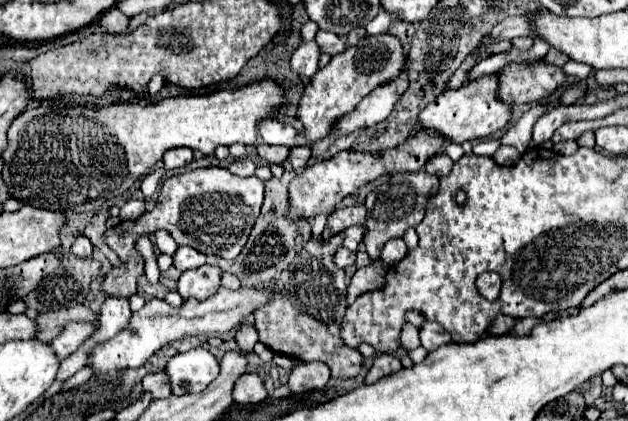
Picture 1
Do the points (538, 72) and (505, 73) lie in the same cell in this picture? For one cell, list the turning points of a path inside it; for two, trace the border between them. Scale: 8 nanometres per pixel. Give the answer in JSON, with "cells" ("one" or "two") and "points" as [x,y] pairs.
{"cells":"one","points":[[521,73]]}

